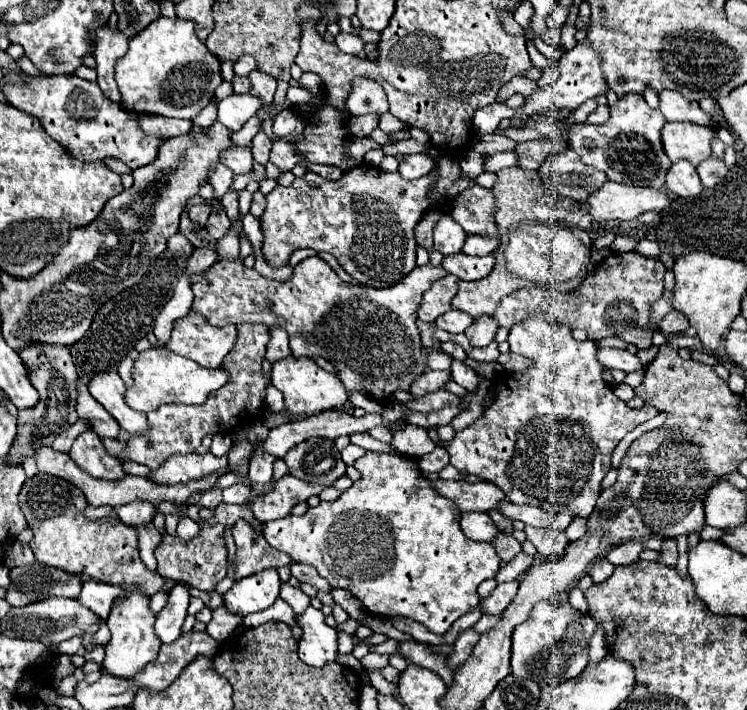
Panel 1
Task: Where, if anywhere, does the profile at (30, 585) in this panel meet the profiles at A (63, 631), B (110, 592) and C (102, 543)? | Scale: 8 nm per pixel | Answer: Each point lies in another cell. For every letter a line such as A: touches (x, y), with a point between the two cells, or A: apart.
A: touches (46, 598)
B: touches (80, 589)
C: touches (57, 567)

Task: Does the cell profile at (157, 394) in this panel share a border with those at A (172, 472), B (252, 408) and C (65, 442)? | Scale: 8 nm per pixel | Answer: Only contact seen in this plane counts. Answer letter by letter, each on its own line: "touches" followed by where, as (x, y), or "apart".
A: apart
B: touches (195, 403)
C: apart

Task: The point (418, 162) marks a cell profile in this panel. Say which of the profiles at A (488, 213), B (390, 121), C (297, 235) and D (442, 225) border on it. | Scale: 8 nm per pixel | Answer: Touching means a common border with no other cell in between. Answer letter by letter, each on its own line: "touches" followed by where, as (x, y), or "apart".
A: apart
B: apart
C: touches (415, 178)
D: apart

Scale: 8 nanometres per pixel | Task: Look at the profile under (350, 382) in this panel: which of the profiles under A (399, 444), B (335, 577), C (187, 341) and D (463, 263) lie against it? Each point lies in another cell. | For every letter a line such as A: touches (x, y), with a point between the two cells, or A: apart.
A: apart
B: apart
C: touches (210, 322)
D: touches (444, 268)

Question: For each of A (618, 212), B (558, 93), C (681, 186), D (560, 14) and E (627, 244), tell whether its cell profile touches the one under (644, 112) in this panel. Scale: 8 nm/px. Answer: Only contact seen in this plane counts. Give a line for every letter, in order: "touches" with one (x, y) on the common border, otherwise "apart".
A: touches (635, 185)
B: touches (539, 115)
C: touches (666, 175)
D: apart
E: apart

